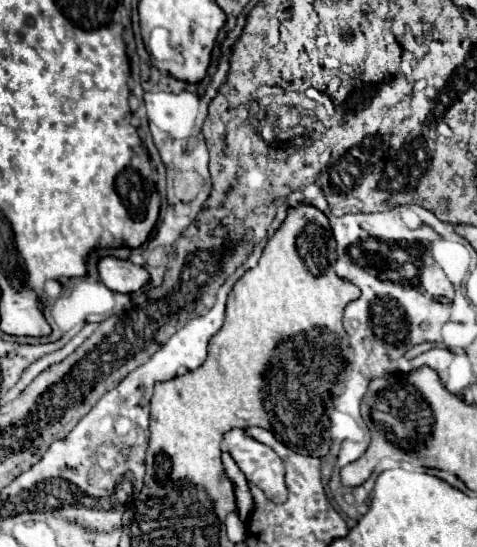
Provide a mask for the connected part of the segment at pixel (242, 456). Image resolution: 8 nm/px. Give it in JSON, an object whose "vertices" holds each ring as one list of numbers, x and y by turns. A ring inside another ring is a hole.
{"vertices":[[240,428,226,432,224,446,244,476,266,492,266,498,276,504,286,502,288,490,284,484,284,464,274,450,246,436]]}

